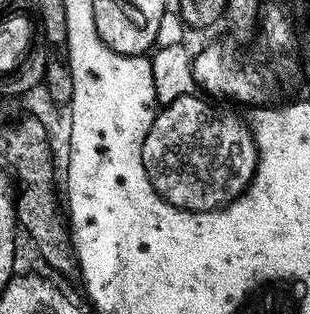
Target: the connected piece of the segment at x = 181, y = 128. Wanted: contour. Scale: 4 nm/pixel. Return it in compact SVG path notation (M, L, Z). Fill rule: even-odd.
M198 94L178 97L157 109L158 117L141 137L146 177L168 203L186 212L214 212L230 204L252 182L258 165L250 125L241 115L221 112L209 103Z

